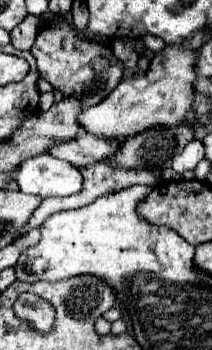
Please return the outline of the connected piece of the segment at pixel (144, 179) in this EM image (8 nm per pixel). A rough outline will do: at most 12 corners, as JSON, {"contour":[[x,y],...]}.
{"contour":[[110,162],[84,166],[80,194],[46,198],[16,238],[50,214],[80,208],[132,184],[156,186],[158,172],[120,170]]}

